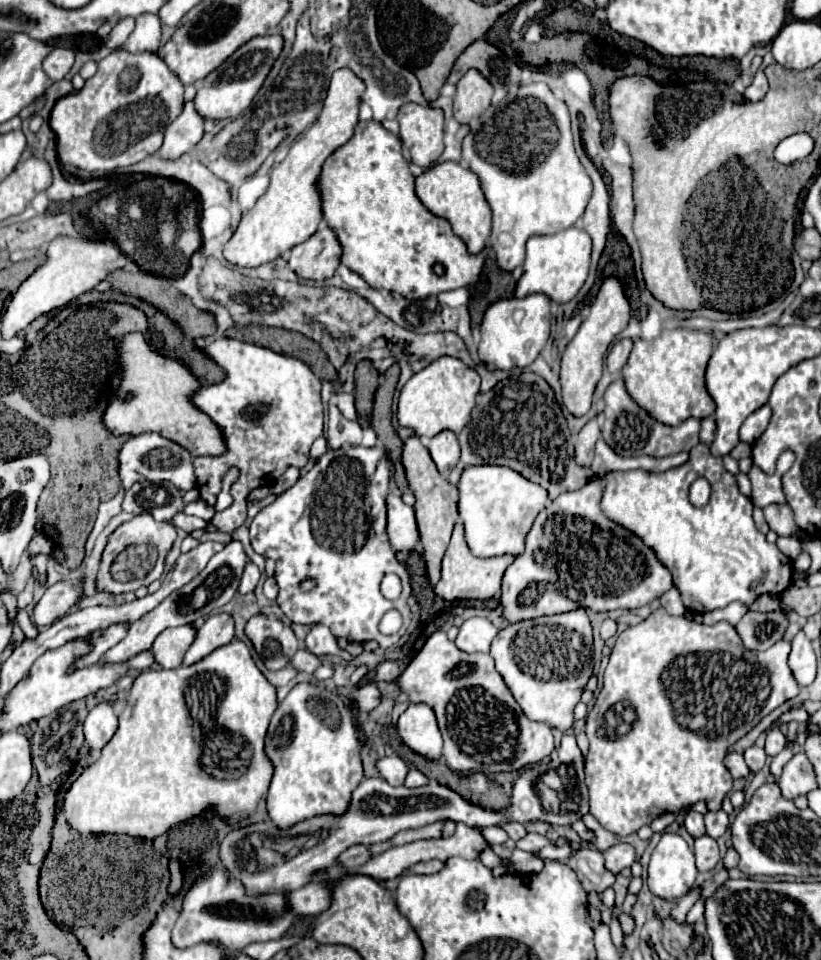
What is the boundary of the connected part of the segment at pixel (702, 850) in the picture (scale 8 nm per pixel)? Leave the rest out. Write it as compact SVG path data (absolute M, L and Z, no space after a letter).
M702 836L702 838L696 838L696 844L694 844L694 854L696 854L696 866L700 872L706 872L706 870L712 870L718 860L720 860L720 854L718 854L718 844L714 838L710 836Z

